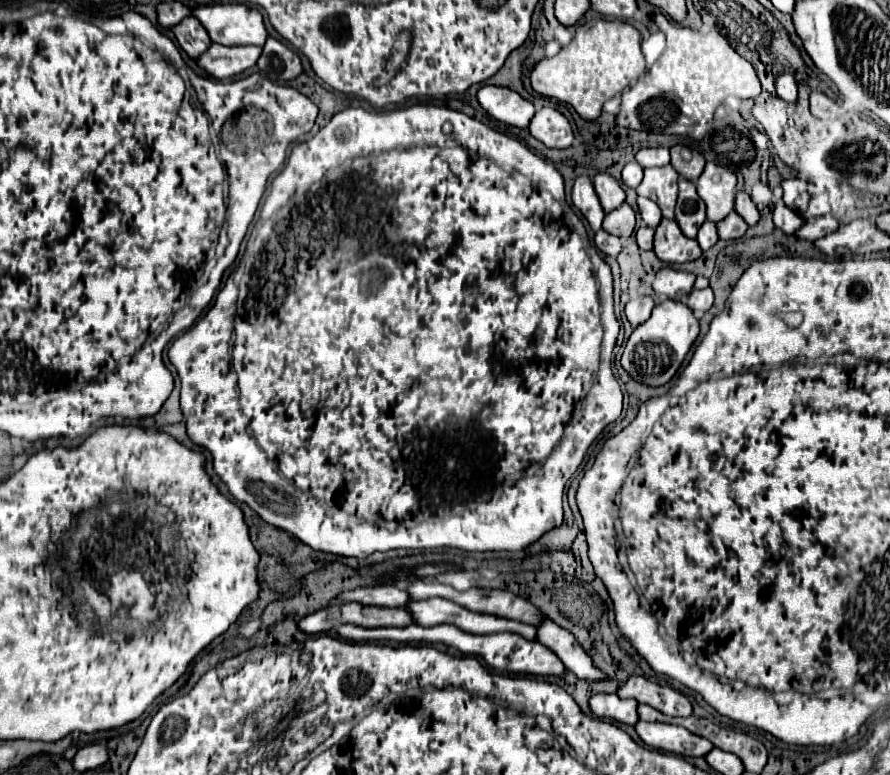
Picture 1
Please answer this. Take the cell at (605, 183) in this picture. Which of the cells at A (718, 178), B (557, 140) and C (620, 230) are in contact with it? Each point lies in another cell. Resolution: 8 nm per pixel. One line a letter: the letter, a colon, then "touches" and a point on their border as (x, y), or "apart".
A: apart
B: apart
C: touches (614, 209)

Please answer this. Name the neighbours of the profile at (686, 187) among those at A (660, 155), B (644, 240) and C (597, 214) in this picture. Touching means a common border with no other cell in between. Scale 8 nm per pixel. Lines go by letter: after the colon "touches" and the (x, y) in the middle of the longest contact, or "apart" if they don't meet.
A: apart
B: apart
C: apart

